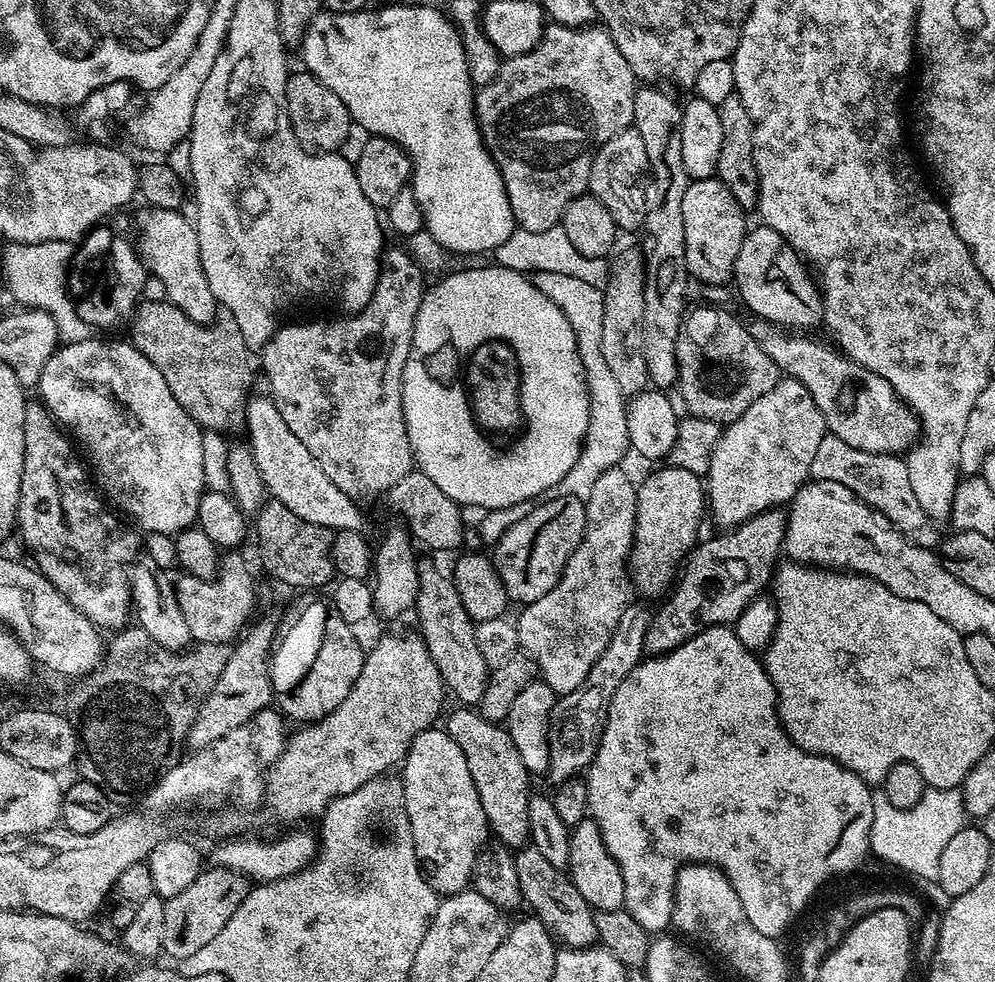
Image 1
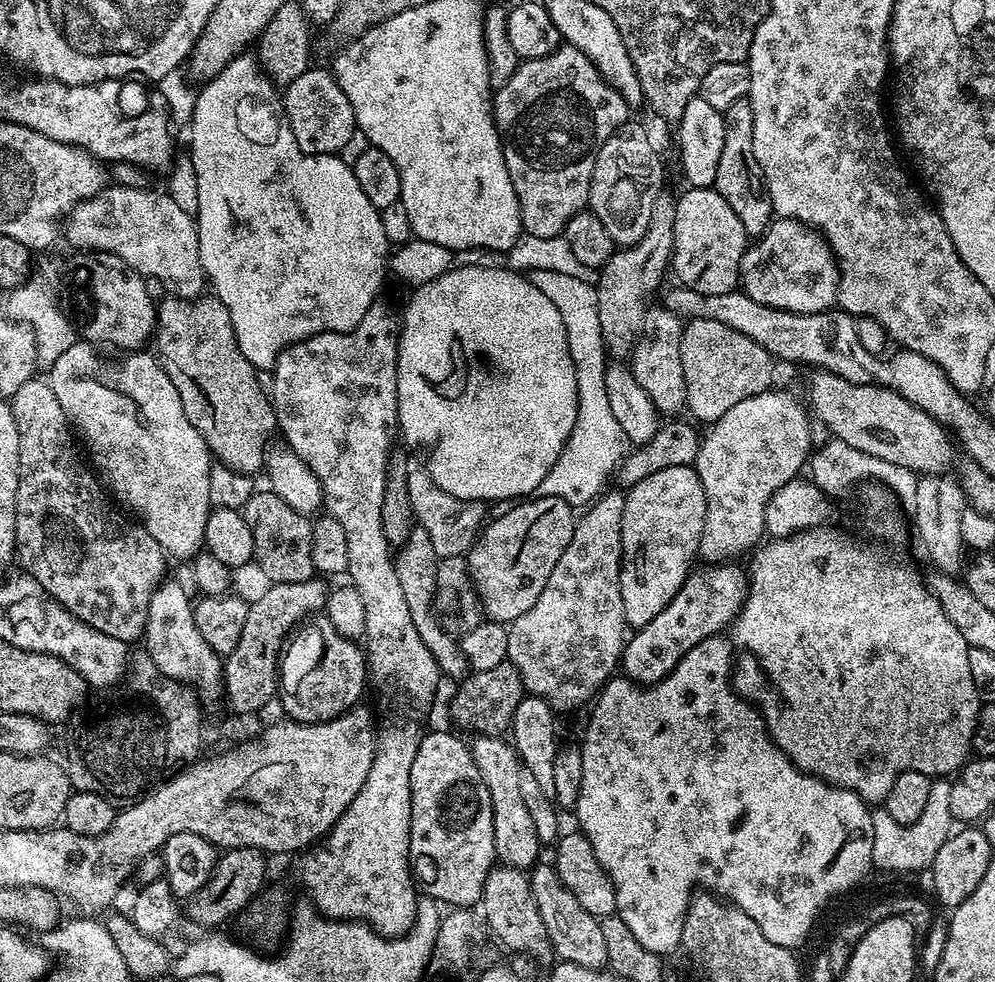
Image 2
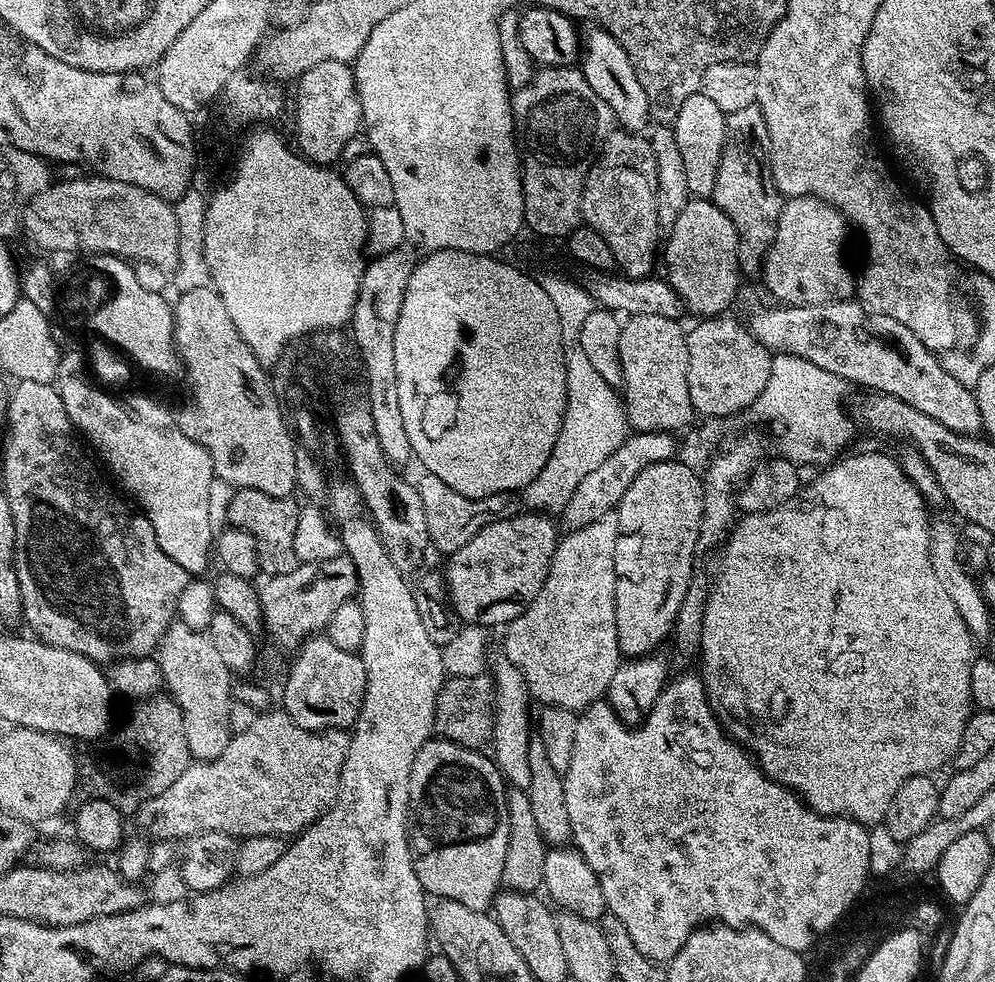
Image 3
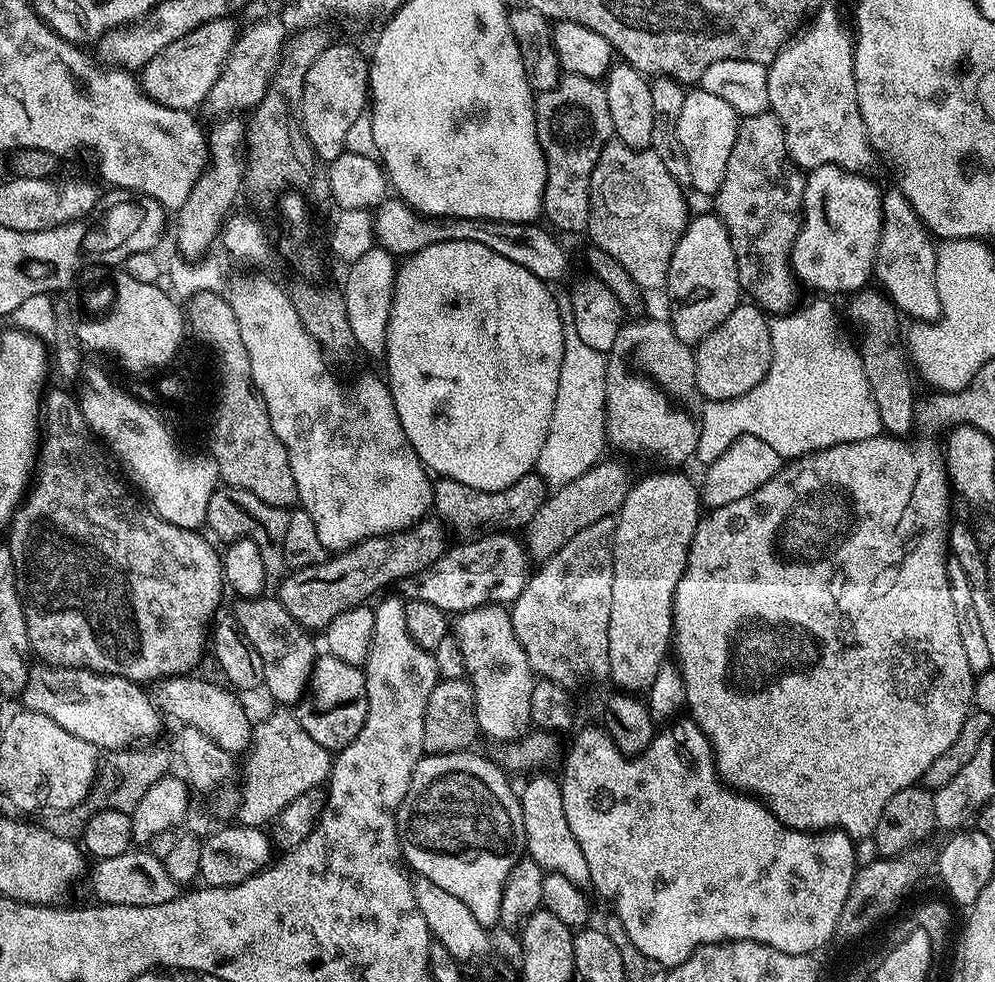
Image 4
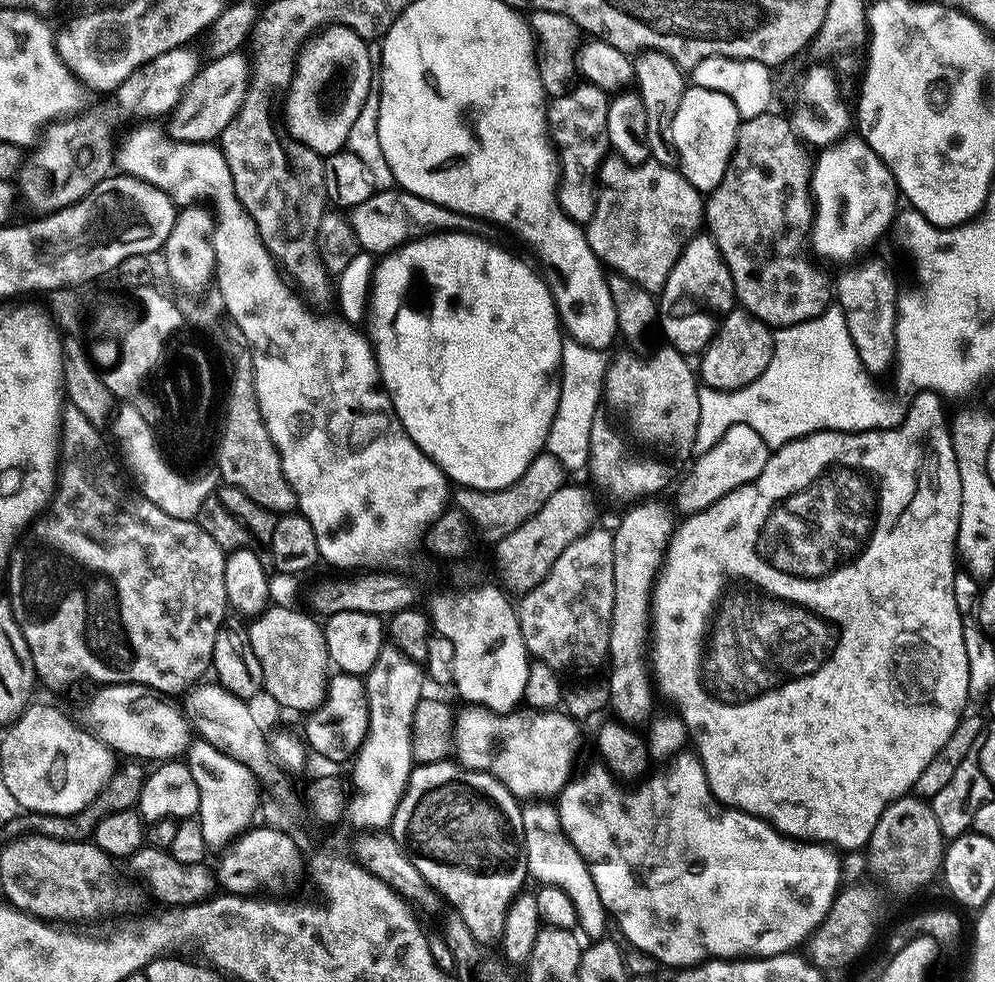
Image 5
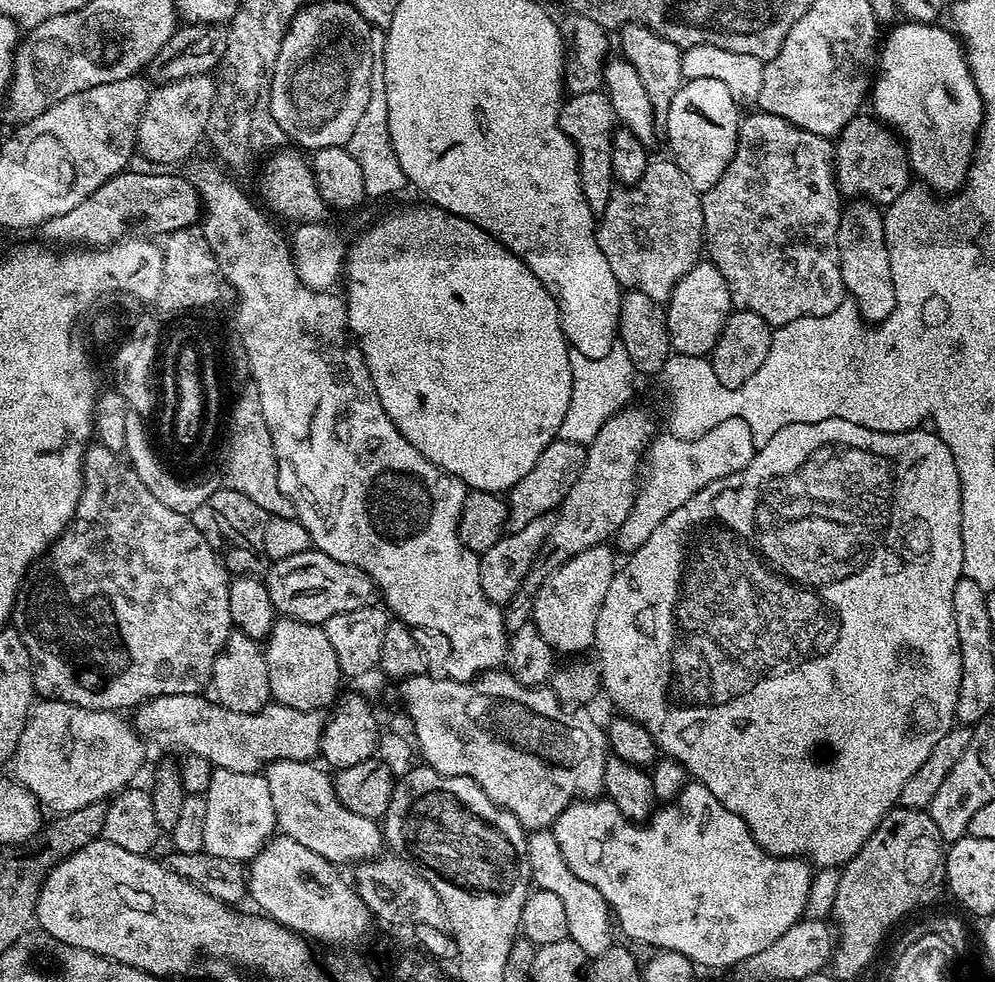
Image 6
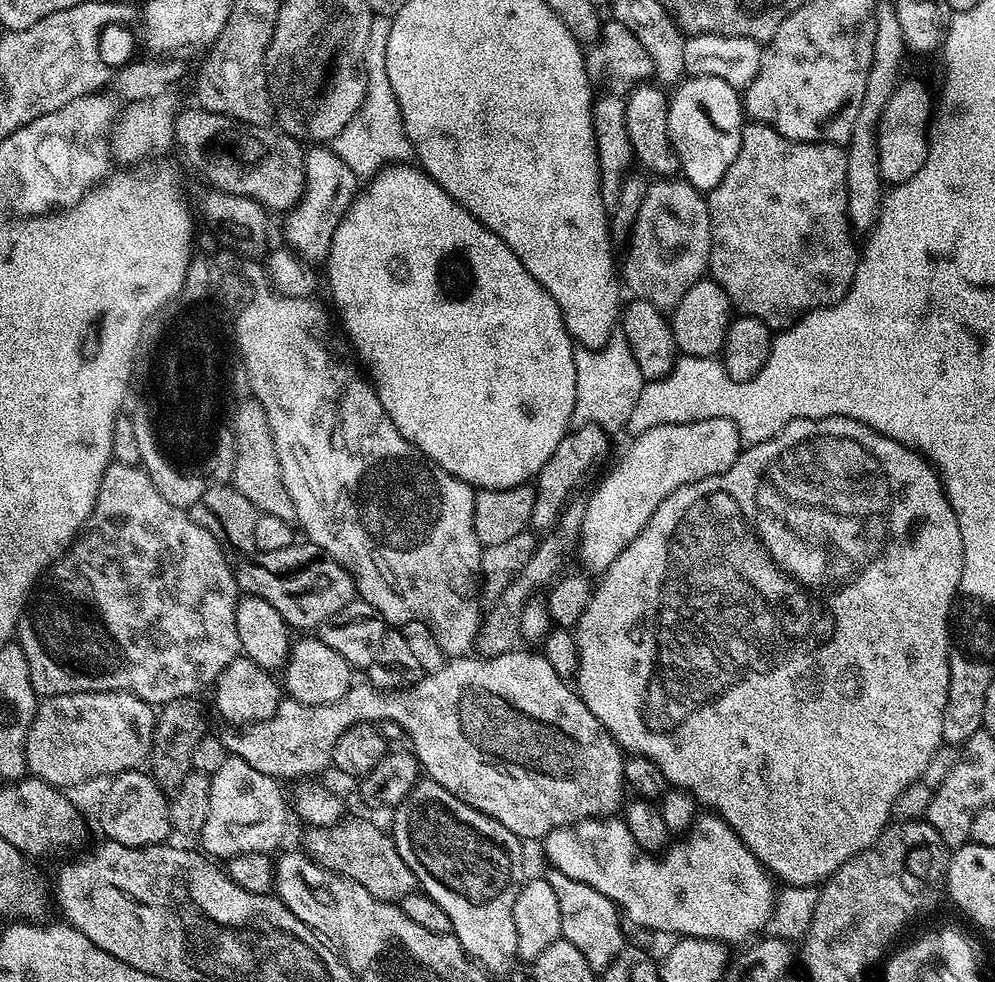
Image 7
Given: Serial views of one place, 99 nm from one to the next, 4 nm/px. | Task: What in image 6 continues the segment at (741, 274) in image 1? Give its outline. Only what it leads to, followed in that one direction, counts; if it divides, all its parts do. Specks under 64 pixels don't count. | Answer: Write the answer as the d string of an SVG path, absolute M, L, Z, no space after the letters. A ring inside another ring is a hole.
M857 114L848 125L845 126L840 132L840 135L835 137L834 140L834 163L836 166L836 184L840 187L841 193L848 198L863 198L865 200L871 200L873 204L877 206L887 206L894 202L894 198L898 198L908 187L913 183L914 173L908 166L908 150L902 143L899 136L887 126L882 126L881 121L876 118L873 120L863 120L863 115Z

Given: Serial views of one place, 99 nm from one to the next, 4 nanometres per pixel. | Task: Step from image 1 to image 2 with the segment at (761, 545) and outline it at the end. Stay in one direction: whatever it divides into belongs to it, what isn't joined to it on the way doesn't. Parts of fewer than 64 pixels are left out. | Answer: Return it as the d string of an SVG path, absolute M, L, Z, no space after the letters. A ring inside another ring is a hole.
M712 562L707 566L700 566L704 568L697 567L689 572L686 582L666 606L666 610L662 610L662 614L658 614L658 618L654 618L654 622L631 633L622 653L622 672L624 668L623 675L627 679L641 686L651 686L664 680L676 669L680 659L690 650L694 650L694 646L698 646L698 642L721 633L731 625L737 613L740 612L740 607L744 603L750 587L750 580L745 569L743 572L736 564L739 563Z

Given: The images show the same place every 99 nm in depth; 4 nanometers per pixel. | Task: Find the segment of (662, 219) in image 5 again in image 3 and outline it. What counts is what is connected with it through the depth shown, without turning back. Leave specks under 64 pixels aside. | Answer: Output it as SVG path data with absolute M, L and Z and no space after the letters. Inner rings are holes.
M613 130L604 139L600 155L588 171L582 198L582 220L606 238L610 250L614 250L616 268L629 280L653 275L656 260L658 264L662 229L658 220L657 186L658 174L650 140L635 132Z

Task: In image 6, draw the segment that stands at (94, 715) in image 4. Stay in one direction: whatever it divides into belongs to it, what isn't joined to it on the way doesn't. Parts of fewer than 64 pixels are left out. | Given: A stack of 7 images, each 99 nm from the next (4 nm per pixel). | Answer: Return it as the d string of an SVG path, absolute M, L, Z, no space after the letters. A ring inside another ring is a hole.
M170 694L145 700L135 709L134 727L141 737L156 736L168 748L181 748L181 753L192 753L206 758L216 768L259 773L275 760L317 759L320 739L324 733L323 711L294 710L269 702L257 712L235 712L201 694Z

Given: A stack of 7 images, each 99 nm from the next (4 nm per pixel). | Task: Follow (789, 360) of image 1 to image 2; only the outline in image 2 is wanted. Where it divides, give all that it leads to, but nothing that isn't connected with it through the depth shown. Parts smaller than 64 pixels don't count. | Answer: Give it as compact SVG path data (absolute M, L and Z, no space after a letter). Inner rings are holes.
M821 370L811 374L808 392L812 406L835 439L874 458L909 468L915 474L944 474L949 471L953 441L944 425L930 418L930 414L906 402L906 398L891 388L881 388L878 384L855 384Z

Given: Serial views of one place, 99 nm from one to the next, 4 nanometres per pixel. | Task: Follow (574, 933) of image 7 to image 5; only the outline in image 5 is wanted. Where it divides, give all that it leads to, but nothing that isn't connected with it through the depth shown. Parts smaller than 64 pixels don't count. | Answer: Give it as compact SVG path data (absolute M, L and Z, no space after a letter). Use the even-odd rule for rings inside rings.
M528 802L520 809L522 814L522 830L524 831L524 853L528 863L529 877L537 885L558 886L574 902L576 928L589 941L599 940L608 931L610 917L606 906L602 906L602 898L598 894L598 886L594 886L594 878L590 878L590 870L574 850L574 842L566 838L560 821L560 809L552 802Z

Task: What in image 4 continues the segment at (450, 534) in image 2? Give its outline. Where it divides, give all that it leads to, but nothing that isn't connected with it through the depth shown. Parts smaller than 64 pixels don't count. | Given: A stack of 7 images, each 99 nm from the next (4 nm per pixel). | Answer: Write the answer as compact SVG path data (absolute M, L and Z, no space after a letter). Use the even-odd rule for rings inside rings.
M529 474L518 478L510 486L502 490L474 490L470 486L462 486L462 482L437 479L432 486L432 508L441 524L447 526L460 538L475 538L493 532L519 533L527 528L530 518L544 505L546 485L537 474Z

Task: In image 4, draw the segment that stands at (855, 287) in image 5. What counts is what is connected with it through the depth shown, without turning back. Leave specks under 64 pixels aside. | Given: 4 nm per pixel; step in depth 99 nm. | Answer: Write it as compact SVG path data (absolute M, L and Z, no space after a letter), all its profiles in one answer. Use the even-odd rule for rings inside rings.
M865 286L859 292L851 293L847 300L848 316L860 327L860 364L864 368L864 376L868 379L872 397L878 406L884 432L889 436L908 438L912 428L914 429L916 409L914 395L912 396L912 380L908 377L909 365L906 363L906 352L902 347L901 313L896 311L896 307L883 291L872 286Z

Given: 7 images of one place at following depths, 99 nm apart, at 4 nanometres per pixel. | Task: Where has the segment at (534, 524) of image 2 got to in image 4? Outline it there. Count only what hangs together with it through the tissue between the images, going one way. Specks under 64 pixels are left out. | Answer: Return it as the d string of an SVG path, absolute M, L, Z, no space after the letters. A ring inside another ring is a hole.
M493 532L456 543L426 570L399 581L399 595L405 601L421 599L447 614L469 612L485 604L513 604L530 575L530 557L523 539L511 532Z

